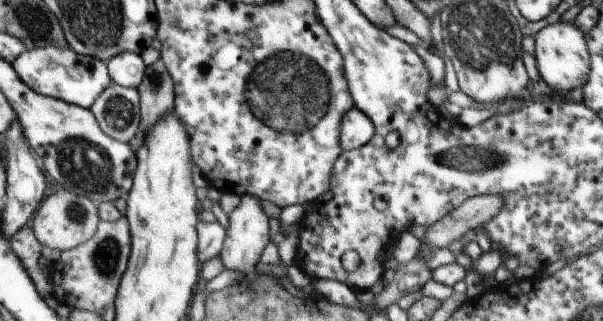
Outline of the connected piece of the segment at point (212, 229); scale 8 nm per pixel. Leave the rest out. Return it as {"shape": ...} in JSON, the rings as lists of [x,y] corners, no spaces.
{"shape":[[[197,222],[197,260],[202,264],[220,258],[227,230],[218,222]]]}

